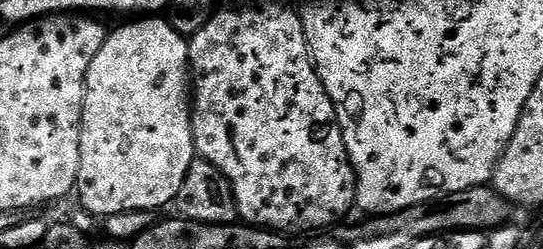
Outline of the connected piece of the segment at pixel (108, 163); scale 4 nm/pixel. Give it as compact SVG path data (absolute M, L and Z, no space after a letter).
M135 19L120 24L123 26L108 36L89 63L79 126L77 197L79 193L80 203L99 219L122 212L150 213L162 205L170 206L197 157L191 134L189 45L169 22L159 20L163 19Z

